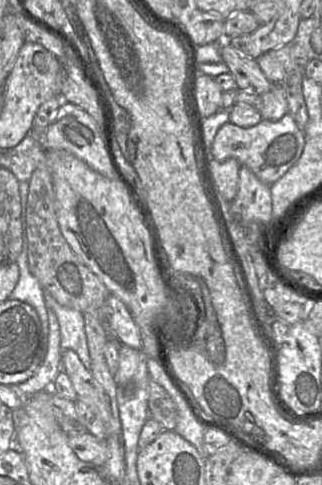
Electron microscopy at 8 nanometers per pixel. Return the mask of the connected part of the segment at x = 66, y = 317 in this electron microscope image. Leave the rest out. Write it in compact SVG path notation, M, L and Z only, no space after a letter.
M44 290L44 299L46 305L53 310L57 317L62 351L73 350L85 366L90 368L83 312L59 304L46 290Z

